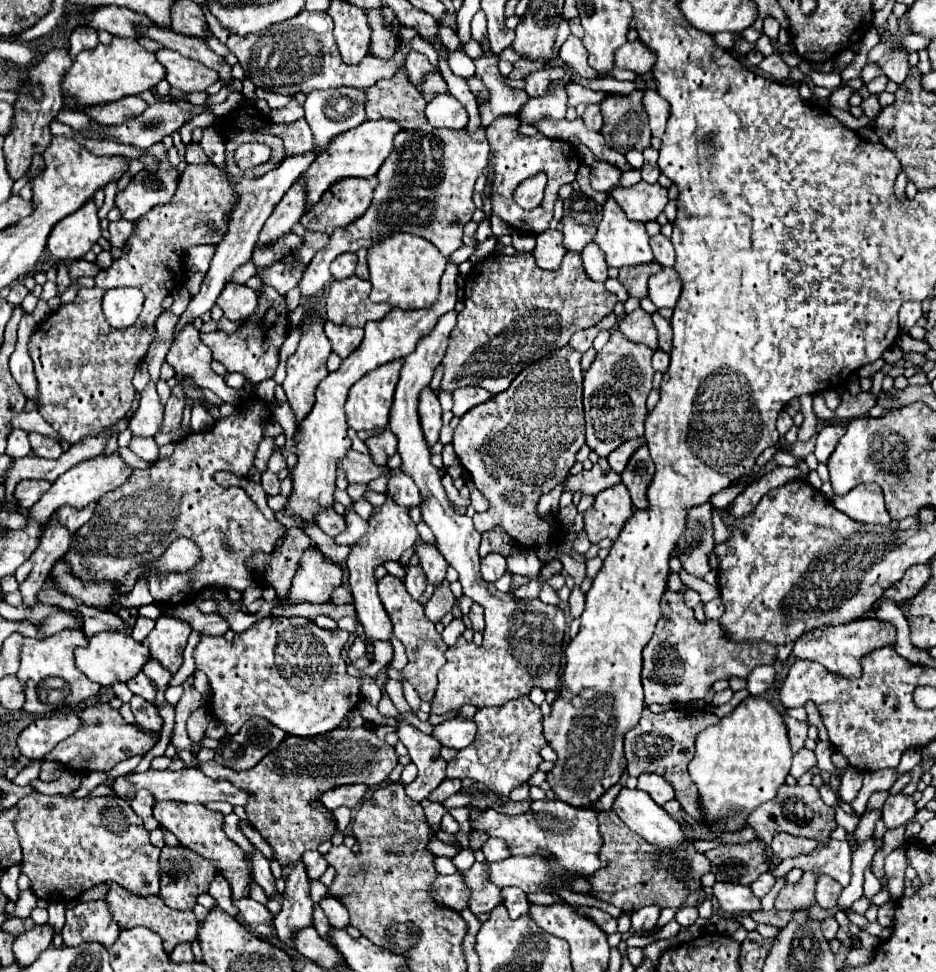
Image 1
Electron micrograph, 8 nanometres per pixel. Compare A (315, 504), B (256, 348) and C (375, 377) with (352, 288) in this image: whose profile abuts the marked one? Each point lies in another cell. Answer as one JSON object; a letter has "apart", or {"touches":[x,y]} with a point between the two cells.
{"A":{"touches":[379,318]},"B":"apart","C":"apart"}

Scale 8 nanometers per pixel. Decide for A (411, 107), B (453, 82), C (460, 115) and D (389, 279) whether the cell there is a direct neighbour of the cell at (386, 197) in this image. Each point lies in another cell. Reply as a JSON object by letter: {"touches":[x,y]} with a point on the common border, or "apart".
{"A":{"touches":[412,128]},"B":{"touches":[473,130]},"C":{"touches":[444,127]},"D":{"touches":[415,235]}}

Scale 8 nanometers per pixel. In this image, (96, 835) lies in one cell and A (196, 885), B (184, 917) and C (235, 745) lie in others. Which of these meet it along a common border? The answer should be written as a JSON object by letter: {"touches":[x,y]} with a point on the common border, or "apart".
{"A":{"touches":[160,875]},"B":{"touches":[130,891]},"C":"apart"}

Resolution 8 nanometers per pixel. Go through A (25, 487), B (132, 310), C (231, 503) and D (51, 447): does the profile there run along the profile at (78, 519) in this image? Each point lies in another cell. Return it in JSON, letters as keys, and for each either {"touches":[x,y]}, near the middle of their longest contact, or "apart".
{"A":"apart","B":"apart","C":{"touches":[89,518]},"D":"apart"}

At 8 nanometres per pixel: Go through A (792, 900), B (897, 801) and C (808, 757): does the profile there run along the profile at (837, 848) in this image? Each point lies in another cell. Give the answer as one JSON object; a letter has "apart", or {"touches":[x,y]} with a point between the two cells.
{"A":{"touches":[813,871]},"B":"apart","C":"apart"}

